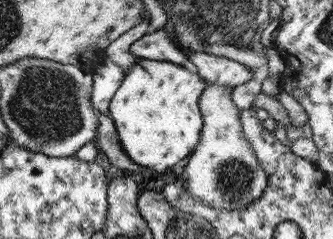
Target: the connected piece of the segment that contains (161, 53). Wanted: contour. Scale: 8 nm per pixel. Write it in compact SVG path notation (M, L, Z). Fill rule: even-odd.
M168 28L143 34L129 45L128 51L136 59L173 62L177 66L183 66L189 72L197 72L197 67L185 57L183 51L179 51Z

